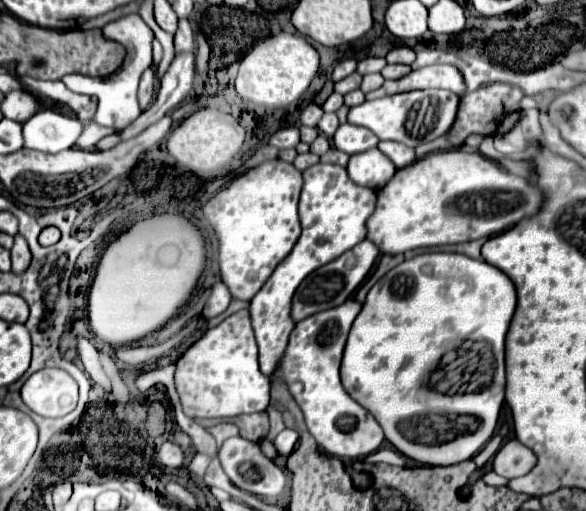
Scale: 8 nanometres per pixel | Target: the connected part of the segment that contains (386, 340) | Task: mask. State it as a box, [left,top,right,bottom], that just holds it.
[342,253,516,465]

